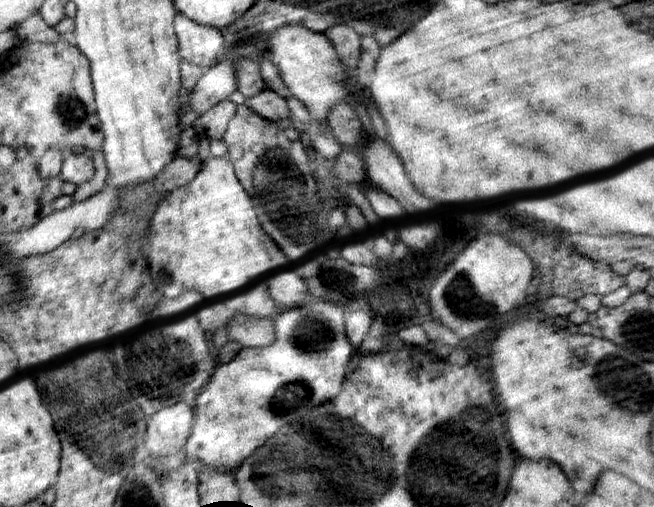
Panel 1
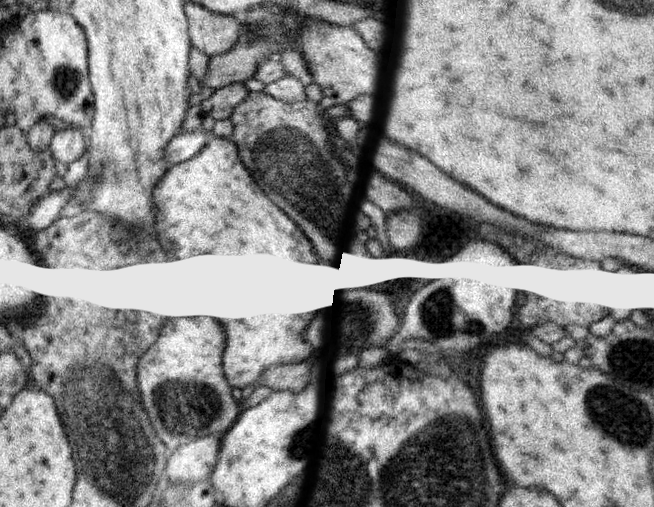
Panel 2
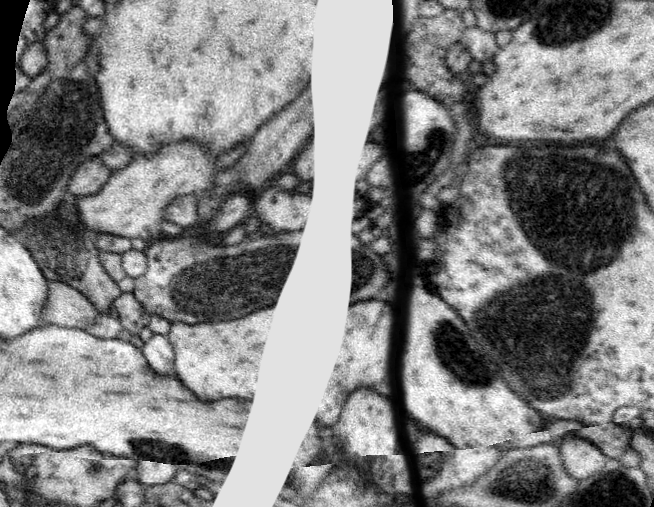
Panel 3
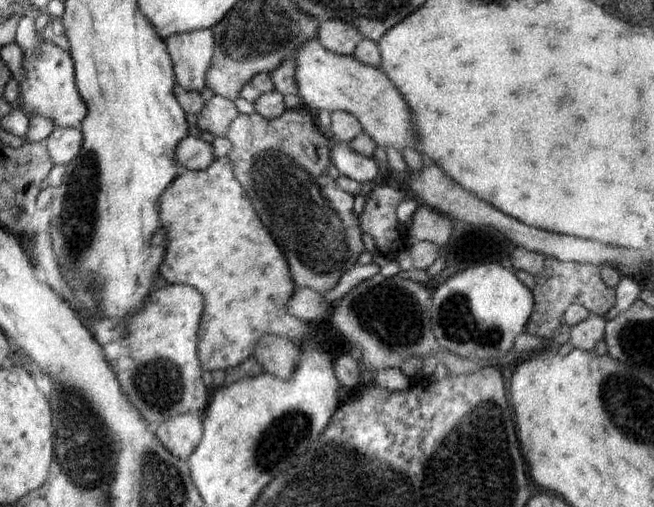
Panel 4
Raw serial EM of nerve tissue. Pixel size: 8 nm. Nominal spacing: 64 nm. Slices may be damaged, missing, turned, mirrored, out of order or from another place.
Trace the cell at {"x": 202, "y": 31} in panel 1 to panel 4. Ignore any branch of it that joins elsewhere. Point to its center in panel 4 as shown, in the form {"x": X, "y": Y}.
{"x": 191, "y": 53}

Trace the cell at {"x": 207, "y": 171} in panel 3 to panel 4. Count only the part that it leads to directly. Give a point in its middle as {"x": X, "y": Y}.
{"x": 327, "y": 81}

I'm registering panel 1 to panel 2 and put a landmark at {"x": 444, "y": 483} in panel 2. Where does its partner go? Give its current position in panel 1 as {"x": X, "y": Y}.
{"x": 466, "y": 470}

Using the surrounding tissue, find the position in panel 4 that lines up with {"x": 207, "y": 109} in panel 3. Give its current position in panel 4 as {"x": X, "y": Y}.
{"x": 430, "y": 111}

